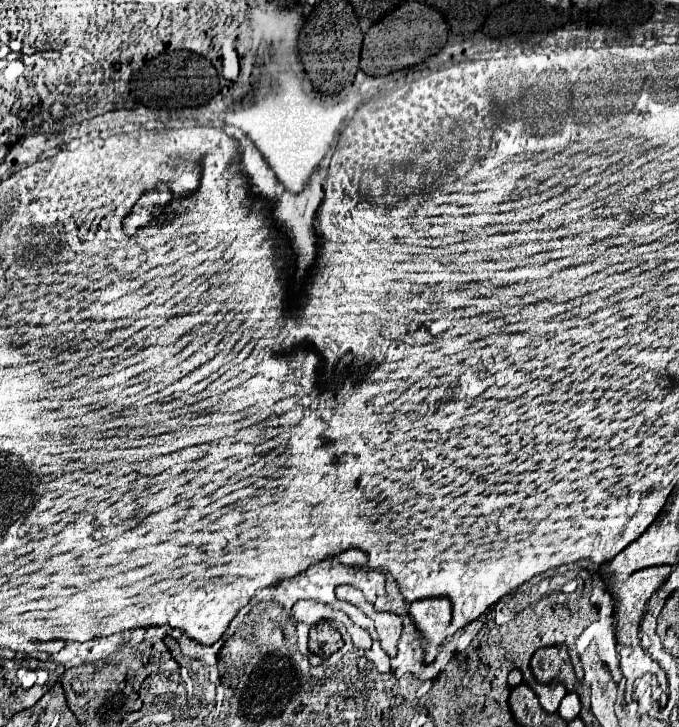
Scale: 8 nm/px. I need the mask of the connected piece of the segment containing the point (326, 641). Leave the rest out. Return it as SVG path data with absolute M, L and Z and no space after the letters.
M318 624L318 626L310 628L308 648L310 648L310 652L314 656L328 658L334 652L338 652L342 646L344 646L344 640L342 640L340 632L332 624Z

